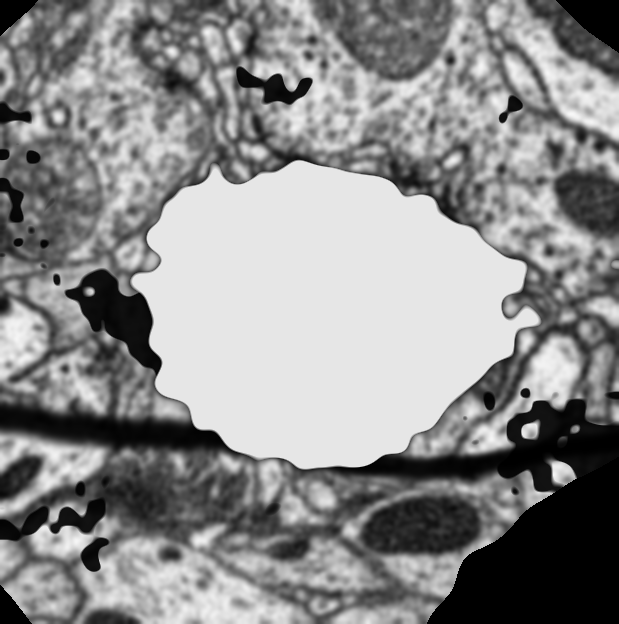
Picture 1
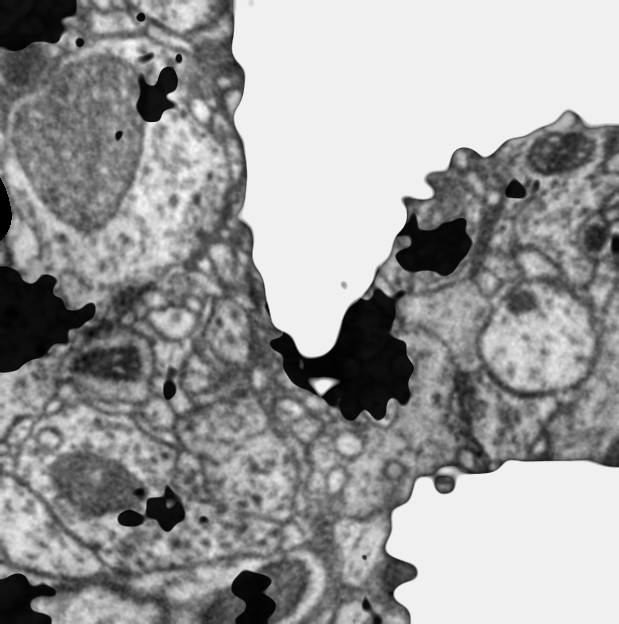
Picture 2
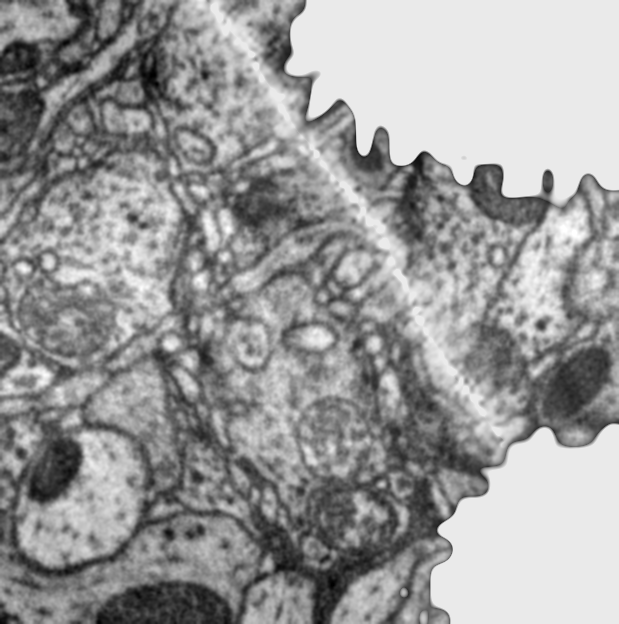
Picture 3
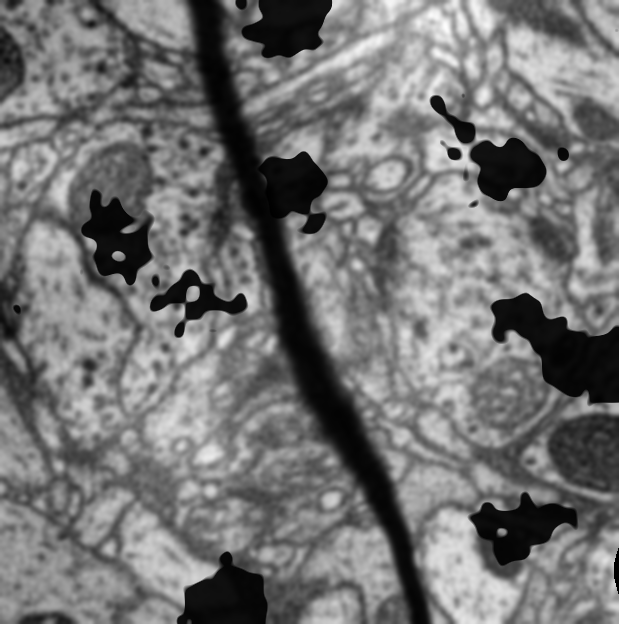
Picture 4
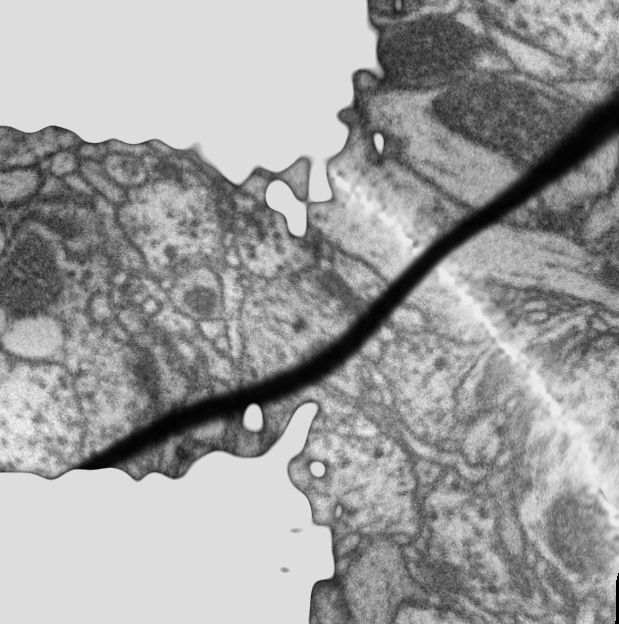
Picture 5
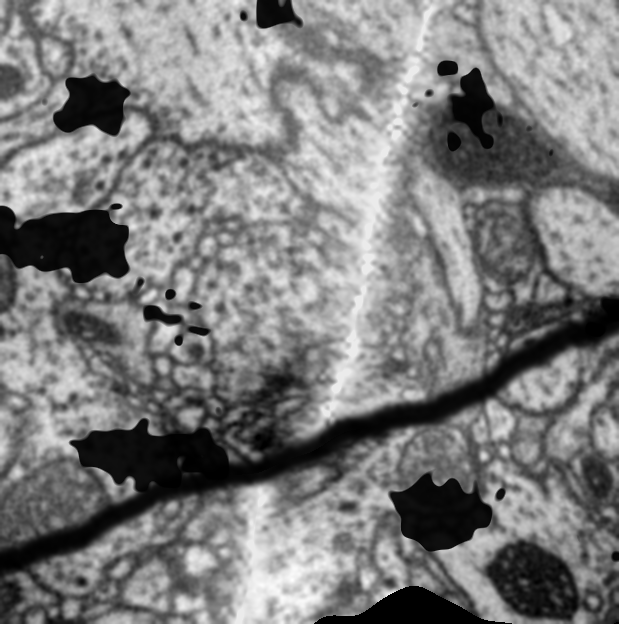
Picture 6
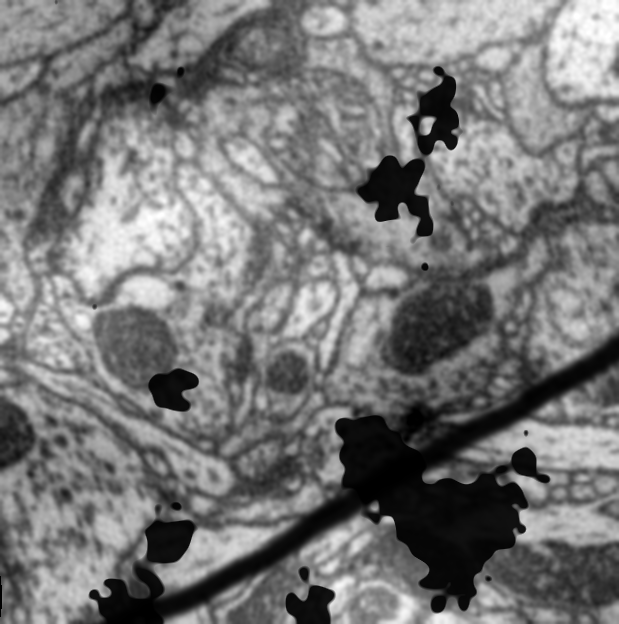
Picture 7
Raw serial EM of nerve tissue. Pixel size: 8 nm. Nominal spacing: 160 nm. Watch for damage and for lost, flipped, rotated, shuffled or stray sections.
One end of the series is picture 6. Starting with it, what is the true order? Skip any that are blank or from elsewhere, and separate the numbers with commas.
6, 2, 1, 3, 4, 7, 5

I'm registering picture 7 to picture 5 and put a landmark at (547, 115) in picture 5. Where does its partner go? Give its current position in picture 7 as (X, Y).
(547, 583)

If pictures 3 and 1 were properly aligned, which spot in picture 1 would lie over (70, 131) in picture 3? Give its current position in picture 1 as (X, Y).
(166, 20)

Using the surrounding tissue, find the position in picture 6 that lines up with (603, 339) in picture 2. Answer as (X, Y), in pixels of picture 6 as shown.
(603, 390)

